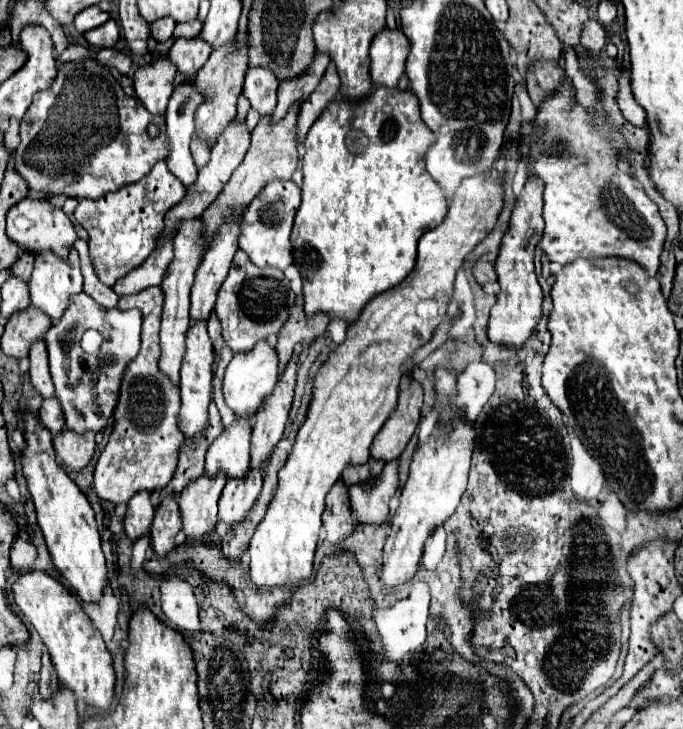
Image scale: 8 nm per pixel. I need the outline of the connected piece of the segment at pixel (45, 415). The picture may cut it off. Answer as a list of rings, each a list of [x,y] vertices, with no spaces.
[[[53,397],[43,401],[43,405],[41,405],[41,409],[39,409],[39,419],[41,419],[41,423],[43,423],[53,435],[57,435],[57,433],[65,427],[63,409],[61,409],[59,401],[53,399]]]

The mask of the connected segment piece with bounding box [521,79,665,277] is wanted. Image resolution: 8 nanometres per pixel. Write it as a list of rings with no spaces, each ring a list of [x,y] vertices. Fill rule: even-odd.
[[[571,79],[563,81],[563,87],[543,101],[535,121],[533,133],[521,141],[529,143],[531,153],[523,157],[531,175],[545,183],[545,233],[539,241],[539,249],[549,255],[551,261],[567,265],[579,257],[623,257],[637,265],[643,265],[647,275],[655,277],[661,261],[659,255],[665,243],[665,223],[657,205],[635,187],[633,177],[617,167],[617,147],[593,133],[593,123],[585,107],[575,101],[575,87]],[[539,123],[545,123],[545,133],[539,133]],[[561,141],[561,155],[553,155],[551,147]]]

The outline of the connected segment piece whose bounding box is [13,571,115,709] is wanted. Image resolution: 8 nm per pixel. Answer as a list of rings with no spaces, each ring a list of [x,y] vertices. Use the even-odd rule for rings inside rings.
[[[27,571],[17,577],[13,583],[13,597],[21,613],[35,627],[43,643],[51,653],[51,661],[57,669],[59,683],[75,693],[77,699],[87,705],[105,709],[113,701],[115,671],[113,659],[107,651],[101,631],[93,625],[87,613],[81,607],[81,601],[57,579],[45,571]]]

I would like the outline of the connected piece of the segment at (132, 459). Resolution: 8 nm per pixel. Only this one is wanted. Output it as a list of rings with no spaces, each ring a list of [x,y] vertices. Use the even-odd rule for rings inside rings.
[[[147,287],[135,295],[125,295],[119,297],[117,309],[141,309],[143,313],[143,337],[141,337],[141,351],[139,355],[125,367],[123,379],[121,379],[121,389],[119,389],[119,401],[115,405],[113,411],[113,433],[109,435],[109,443],[105,445],[105,449],[101,451],[101,457],[95,465],[95,493],[99,499],[109,501],[113,505],[117,503],[127,503],[131,499],[133,493],[141,491],[141,489],[149,489],[155,491],[157,487],[165,487],[177,467],[177,459],[179,459],[179,451],[185,445],[185,435],[177,425],[177,415],[179,415],[179,407],[181,407],[181,397],[179,397],[179,385],[175,385],[165,373],[161,373],[159,369],[159,357],[161,357],[161,349],[159,349],[159,323],[161,323],[161,309],[163,309],[163,291],[161,287]]]

